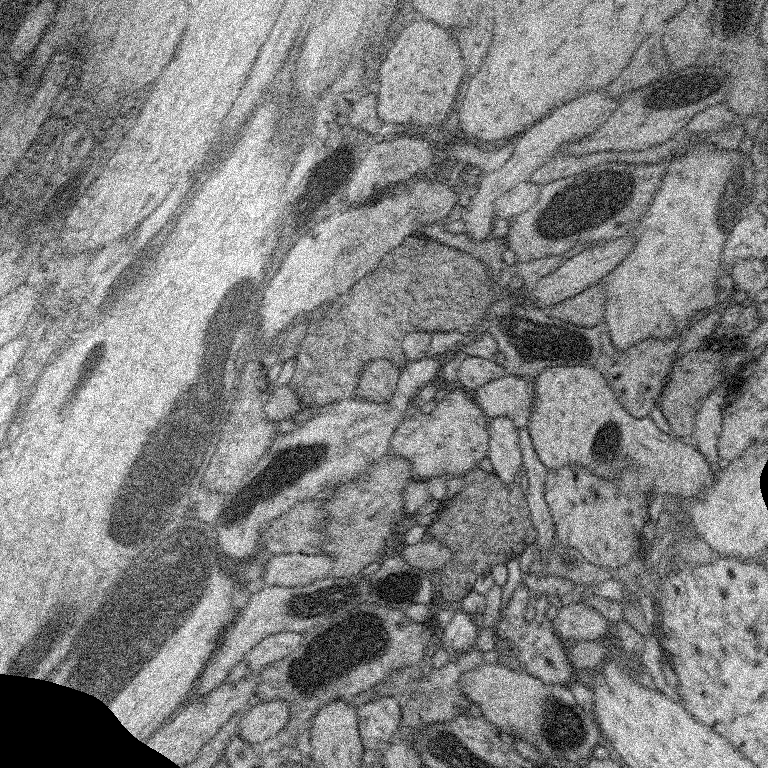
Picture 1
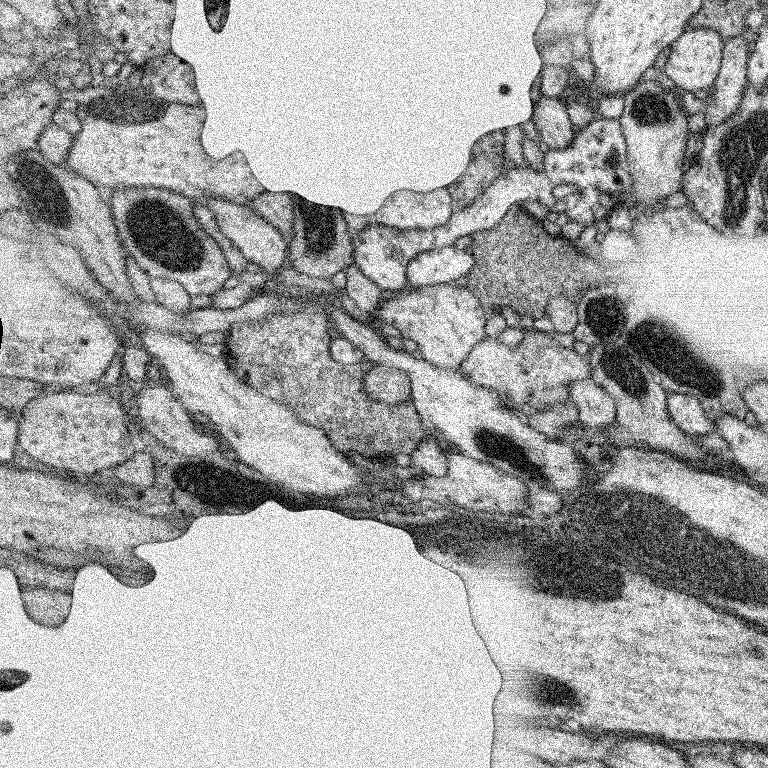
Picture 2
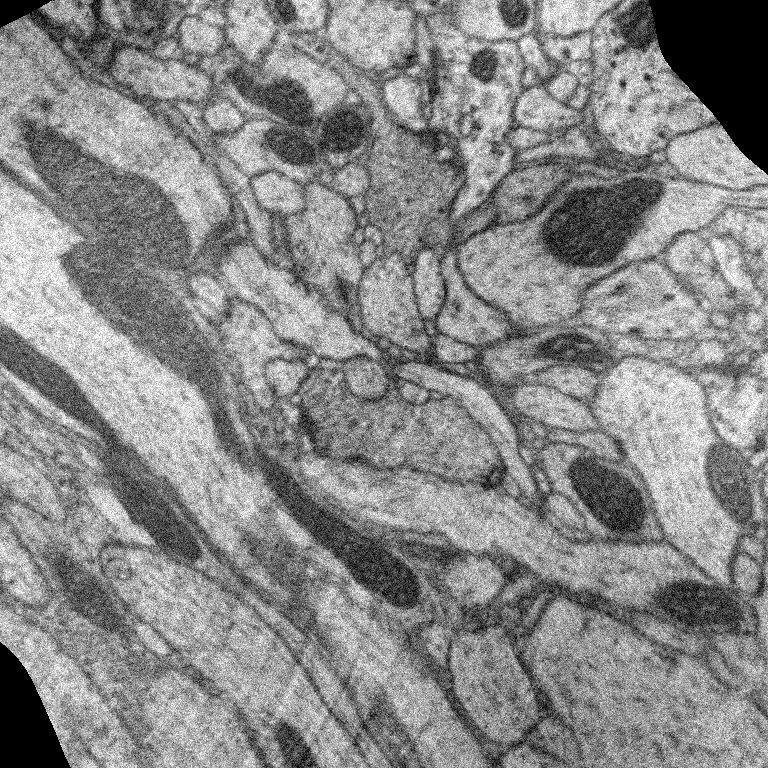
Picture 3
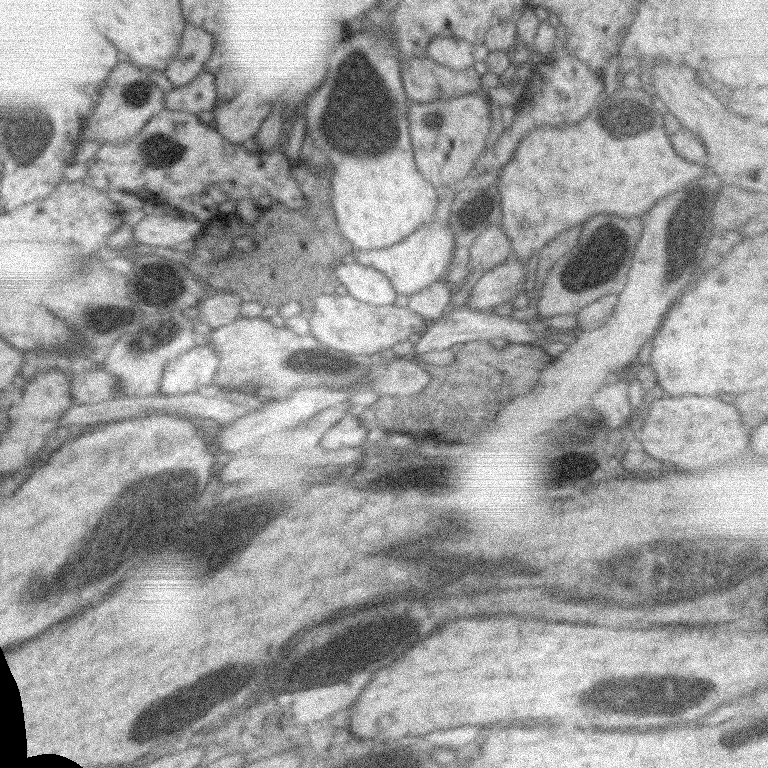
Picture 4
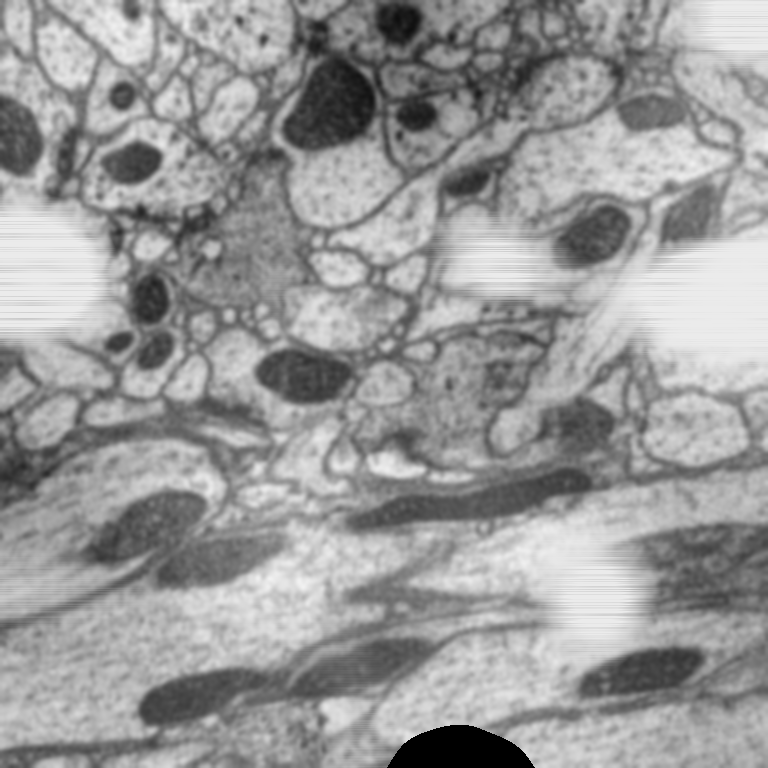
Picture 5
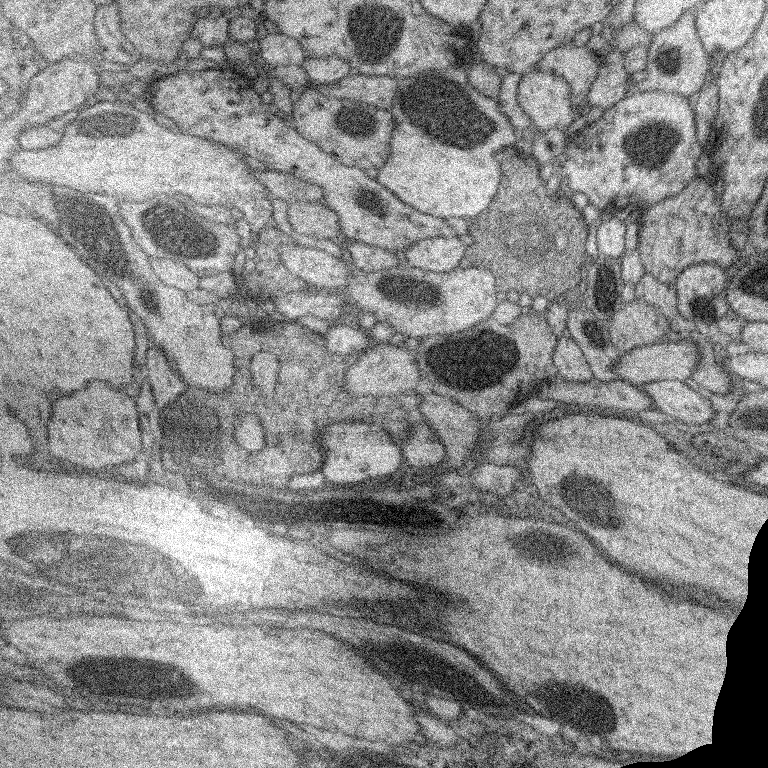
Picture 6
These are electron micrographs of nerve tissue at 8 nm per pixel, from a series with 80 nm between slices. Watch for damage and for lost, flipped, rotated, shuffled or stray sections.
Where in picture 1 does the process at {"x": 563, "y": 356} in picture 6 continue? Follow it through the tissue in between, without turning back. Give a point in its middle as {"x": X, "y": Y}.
{"x": 297, "y": 571}

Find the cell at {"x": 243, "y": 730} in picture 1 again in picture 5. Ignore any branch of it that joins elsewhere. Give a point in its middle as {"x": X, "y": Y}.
{"x": 15, "y": 387}

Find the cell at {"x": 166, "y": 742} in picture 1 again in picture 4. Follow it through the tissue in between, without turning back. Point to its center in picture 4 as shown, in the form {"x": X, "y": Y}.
{"x": 44, "y": 398}

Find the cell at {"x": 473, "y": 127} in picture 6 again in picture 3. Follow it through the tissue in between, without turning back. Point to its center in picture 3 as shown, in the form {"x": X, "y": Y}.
{"x": 523, "y": 265}

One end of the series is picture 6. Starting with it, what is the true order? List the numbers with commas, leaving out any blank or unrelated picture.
6, 5, 4, 3, 2, 1

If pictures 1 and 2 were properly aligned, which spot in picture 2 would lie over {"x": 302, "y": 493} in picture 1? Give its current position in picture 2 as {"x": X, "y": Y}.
{"x": 514, "y": 424}

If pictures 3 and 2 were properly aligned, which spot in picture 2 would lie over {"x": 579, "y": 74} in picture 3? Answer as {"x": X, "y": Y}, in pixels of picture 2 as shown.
{"x": 561, "y": 60}

